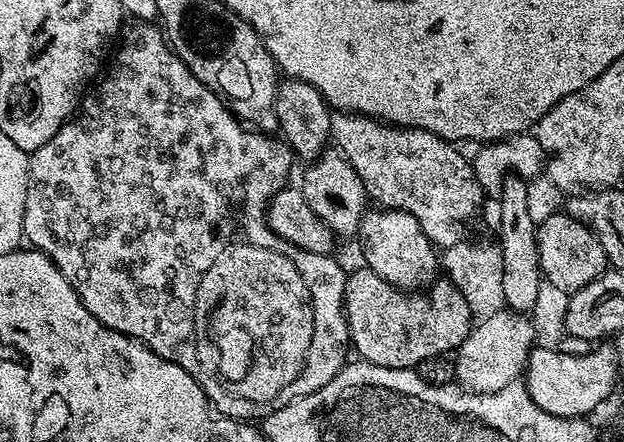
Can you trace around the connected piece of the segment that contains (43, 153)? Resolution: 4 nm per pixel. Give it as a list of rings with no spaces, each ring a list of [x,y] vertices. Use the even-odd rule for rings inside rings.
[[[149,20],[130,21],[120,35],[116,50],[117,63],[110,68],[109,75],[105,79],[103,79],[104,77],[100,79],[100,82],[102,81],[101,87],[94,94],[86,93],[80,99],[79,109],[70,117],[68,122],[61,125],[59,132],[55,132],[55,136],[51,136],[51,140],[47,140],[47,144],[43,144],[38,150],[29,154],[27,204],[21,225],[24,241],[32,249],[43,251],[59,268],[59,272],[63,272],[63,276],[69,281],[71,288],[75,288],[75,292],[83,300],[87,312],[91,312],[91,316],[95,316],[95,320],[99,320],[115,332],[127,335],[128,338],[139,340],[147,348],[151,348],[151,352],[163,356],[163,360],[167,360],[171,364],[179,364],[179,368],[183,368],[188,374],[194,376],[202,373],[201,365],[197,359],[197,339],[193,337],[193,309],[197,299],[199,280],[203,280],[203,272],[207,272],[207,268],[211,268],[215,264],[215,260],[234,241],[232,238],[236,234],[242,234],[245,237],[242,239],[248,245],[262,246],[287,256],[291,260],[291,264],[295,264],[295,268],[299,268],[299,276],[303,276],[303,284],[307,284],[307,292],[313,301],[311,348],[307,348],[305,367],[301,369],[301,374],[295,380],[291,380],[291,384],[287,384],[287,388],[283,388],[283,392],[271,396],[271,400],[241,402],[239,408],[246,414],[242,414],[246,419],[257,420],[262,415],[279,412],[279,408],[287,408],[287,404],[291,404],[296,398],[311,396],[311,392],[319,392],[319,388],[323,388],[323,384],[331,384],[331,380],[335,380],[335,376],[339,376],[339,372],[346,366],[347,359],[350,357],[348,354],[351,354],[349,325],[345,315],[347,270],[346,267],[343,268],[336,262],[336,257],[300,250],[295,248],[295,244],[291,244],[287,240],[275,236],[275,232],[271,232],[269,222],[265,218],[265,212],[270,200],[279,191],[284,190],[290,181],[289,169],[292,168],[293,162],[295,163],[293,151],[280,137],[270,136],[268,133],[258,132],[256,129],[250,128],[229,109],[226,99],[206,88],[187,69],[181,57],[174,54],[173,48],[169,45],[160,25]]]

